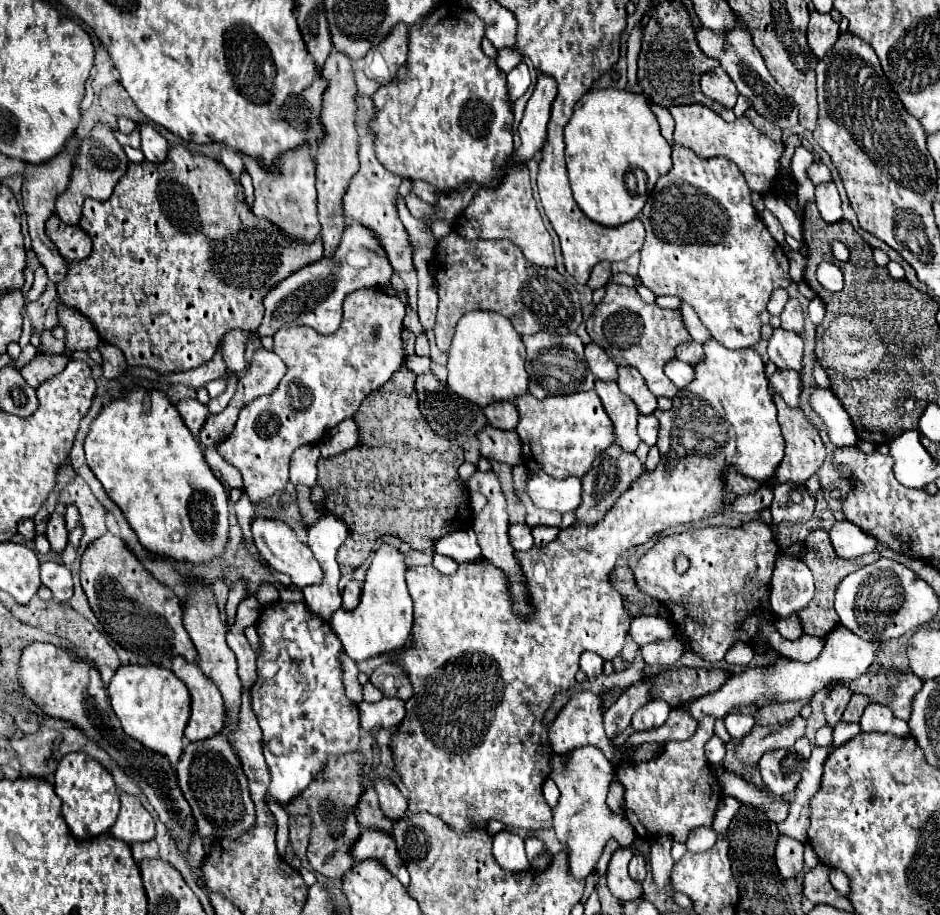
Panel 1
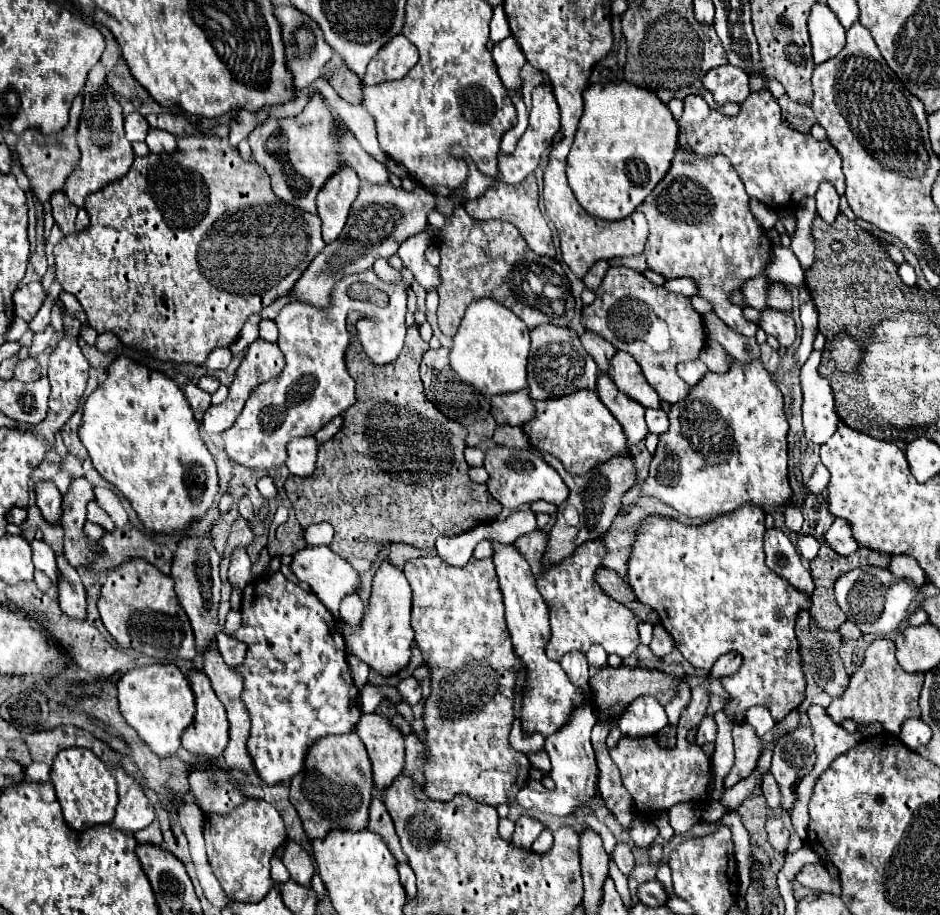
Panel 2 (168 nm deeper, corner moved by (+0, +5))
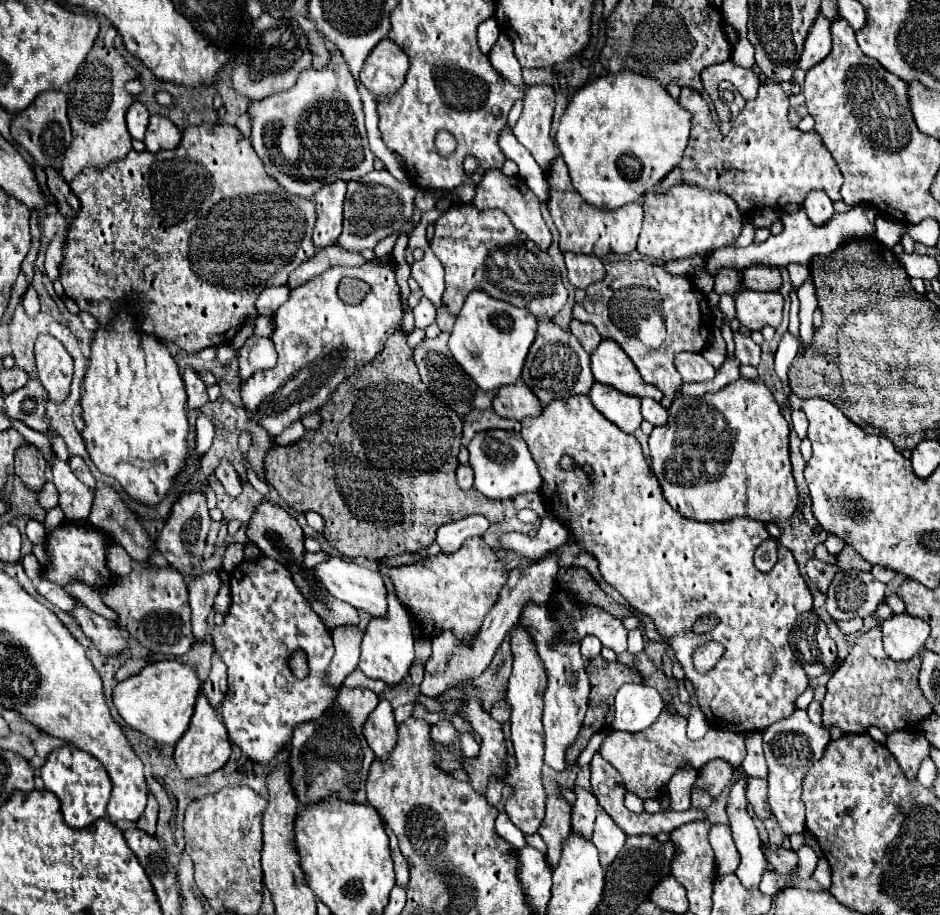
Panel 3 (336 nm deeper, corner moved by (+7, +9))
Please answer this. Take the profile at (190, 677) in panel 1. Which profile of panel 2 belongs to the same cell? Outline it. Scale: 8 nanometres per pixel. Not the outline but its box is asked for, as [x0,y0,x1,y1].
[182,669,228,757]

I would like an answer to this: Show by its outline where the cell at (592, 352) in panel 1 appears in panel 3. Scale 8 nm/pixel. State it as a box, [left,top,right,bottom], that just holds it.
[569,319,601,353]

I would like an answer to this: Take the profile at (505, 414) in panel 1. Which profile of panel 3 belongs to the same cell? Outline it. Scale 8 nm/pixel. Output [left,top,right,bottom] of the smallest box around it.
[493,381,543,421]

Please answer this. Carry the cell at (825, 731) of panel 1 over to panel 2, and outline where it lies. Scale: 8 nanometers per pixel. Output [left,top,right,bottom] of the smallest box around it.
[826,637,924,735]

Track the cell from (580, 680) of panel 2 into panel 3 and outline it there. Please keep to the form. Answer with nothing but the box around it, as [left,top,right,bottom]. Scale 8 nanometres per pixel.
[519,601,589,769]

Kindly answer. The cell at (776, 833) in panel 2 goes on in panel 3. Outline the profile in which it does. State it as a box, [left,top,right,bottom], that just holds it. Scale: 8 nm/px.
[747,779,771,821]

